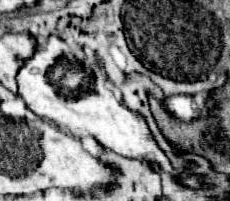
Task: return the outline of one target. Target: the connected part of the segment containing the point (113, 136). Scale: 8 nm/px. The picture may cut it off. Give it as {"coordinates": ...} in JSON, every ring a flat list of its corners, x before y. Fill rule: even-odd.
{"coordinates":[[51,35,43,45,35,47,35,55,25,63,21,73,17,75,19,83,19,97,27,103,27,107,39,115,45,121,55,123,57,127,65,129,67,133,83,139,85,135,95,137,103,147,131,159,143,159,151,163,153,167,159,167,163,171,173,173,171,161,165,157,165,153,157,147,153,135,147,129,147,123,133,111,129,111,123,103,119,103,111,91,103,87,101,81,93,79,87,93,77,93,73,97,63,97,61,91,49,81,49,71,59,63,59,57,69,55,69,51,63,51,63,41,55,35]]}

